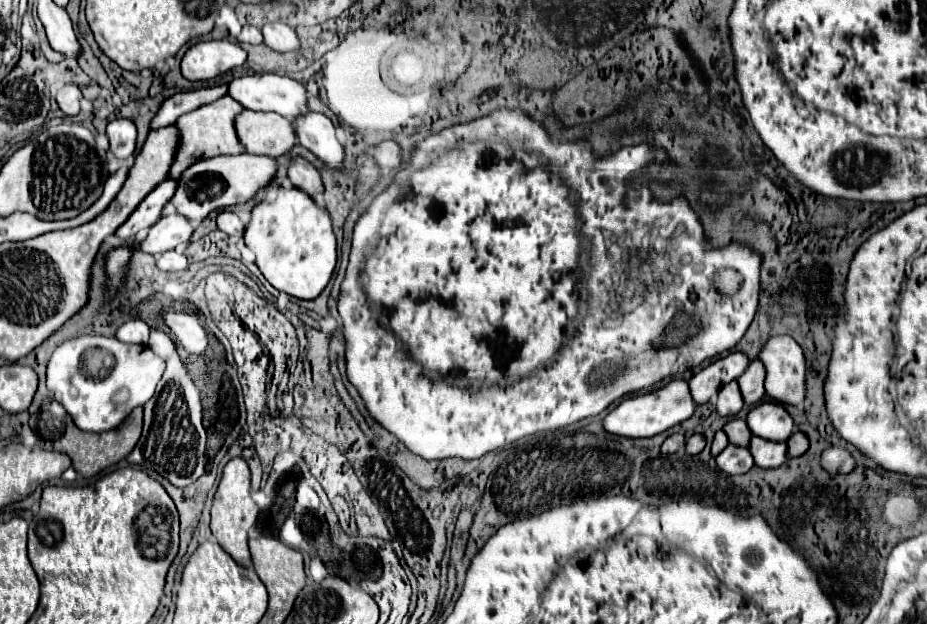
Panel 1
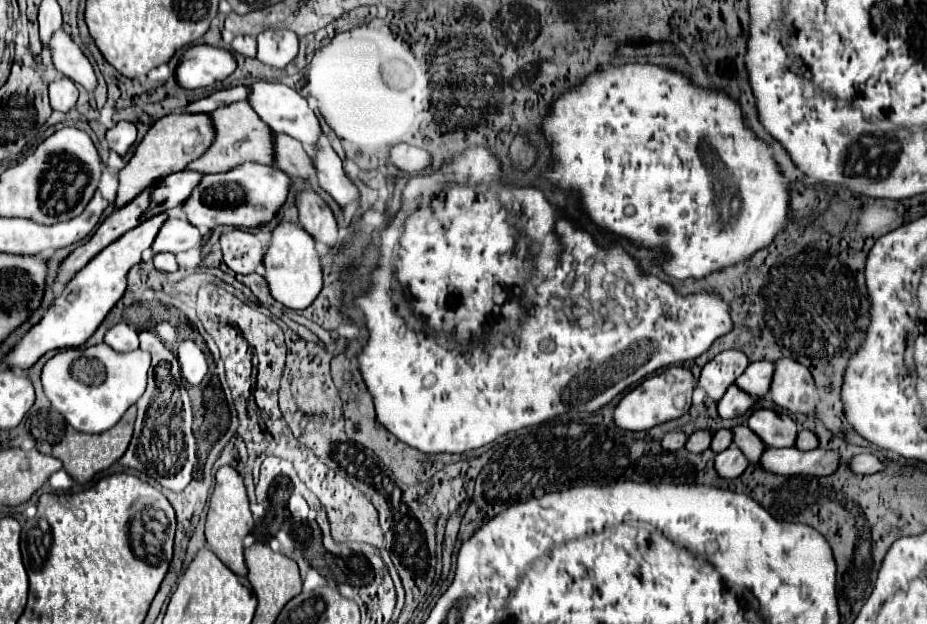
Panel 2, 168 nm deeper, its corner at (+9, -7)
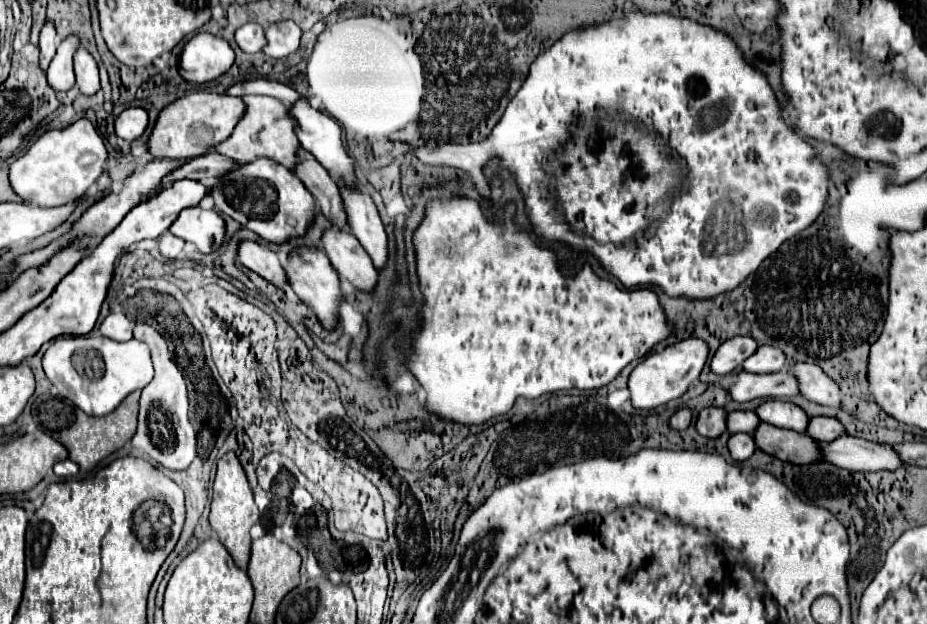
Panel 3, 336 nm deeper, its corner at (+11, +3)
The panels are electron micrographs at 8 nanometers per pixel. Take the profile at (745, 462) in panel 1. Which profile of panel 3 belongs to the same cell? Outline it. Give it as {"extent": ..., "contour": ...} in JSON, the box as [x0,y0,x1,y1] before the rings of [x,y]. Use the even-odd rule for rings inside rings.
{"extent":[729,432,755,462],"contour":[[[739,432],[739,434],[733,434],[729,438],[729,452],[733,456],[733,460],[737,462],[743,462],[747,460],[753,452],[755,452],[755,440],[751,434],[745,434],[745,432]]]}

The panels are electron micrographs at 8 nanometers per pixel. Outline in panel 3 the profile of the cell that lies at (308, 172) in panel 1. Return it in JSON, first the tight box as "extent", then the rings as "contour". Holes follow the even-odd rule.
{"extent":[321,228,377,294],"contour":[[[331,228],[323,234],[321,248],[325,248],[327,258],[333,268],[353,284],[355,290],[371,294],[377,286],[377,270],[369,260],[369,254],[361,248],[359,240],[351,232],[337,232]]]}

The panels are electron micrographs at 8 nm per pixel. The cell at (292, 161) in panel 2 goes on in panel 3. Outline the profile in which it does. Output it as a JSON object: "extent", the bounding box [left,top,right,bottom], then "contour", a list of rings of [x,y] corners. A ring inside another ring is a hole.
{"extent":[297,154,347,228],"contour":[[[305,154],[301,158],[301,164],[297,164],[297,178],[313,194],[325,218],[337,228],[347,228],[347,214],[339,188],[329,172],[313,158],[313,154]]]}

